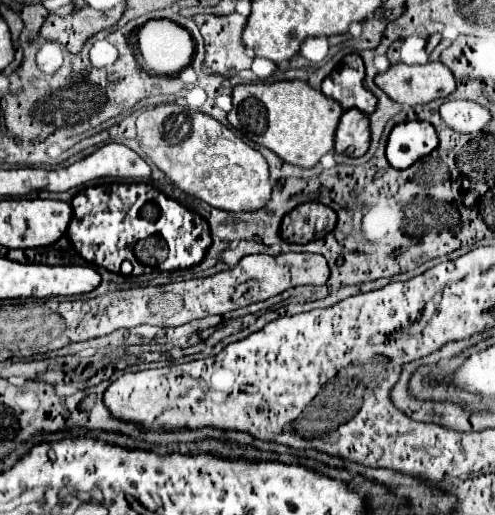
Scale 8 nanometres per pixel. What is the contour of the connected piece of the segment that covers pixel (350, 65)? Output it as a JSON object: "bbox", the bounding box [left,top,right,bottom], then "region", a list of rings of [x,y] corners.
{"bbox":[322,55,376,115],"region":[[[346,55],[322,83],[322,93],[336,99],[344,109],[360,109],[370,115],[376,109],[376,97],[364,87],[364,63],[360,55]]]}

